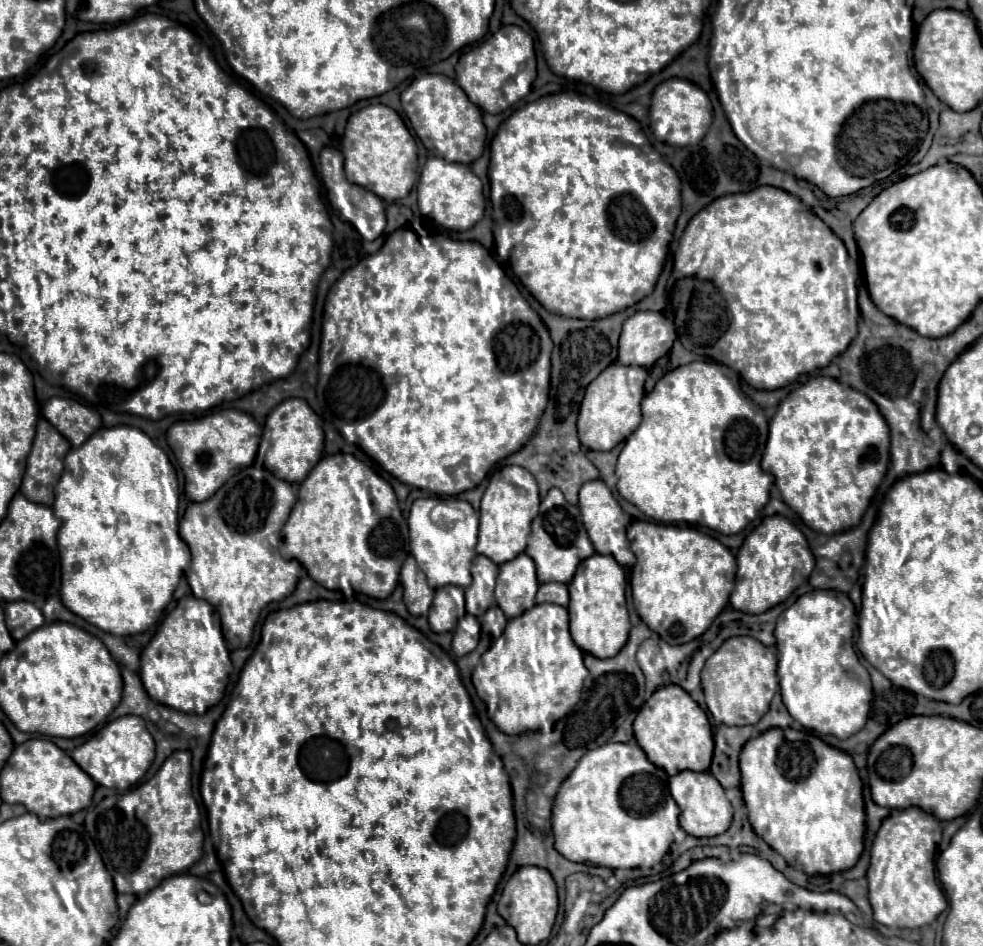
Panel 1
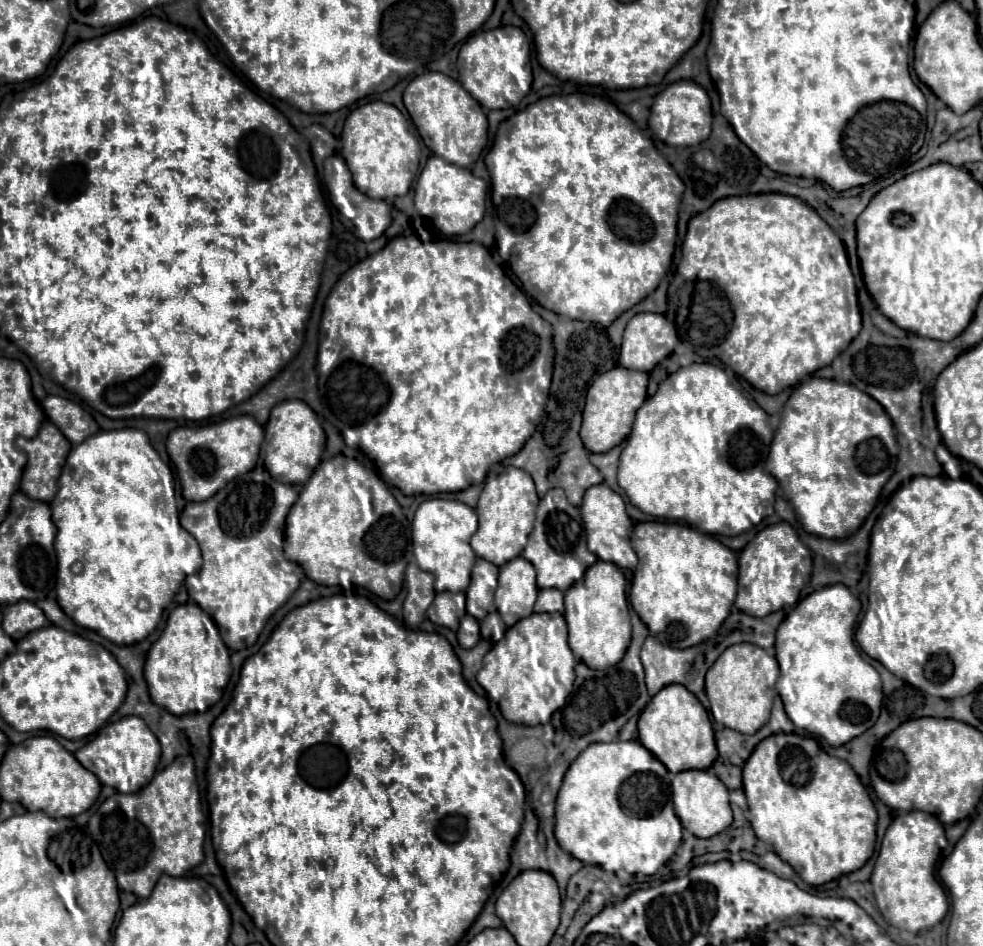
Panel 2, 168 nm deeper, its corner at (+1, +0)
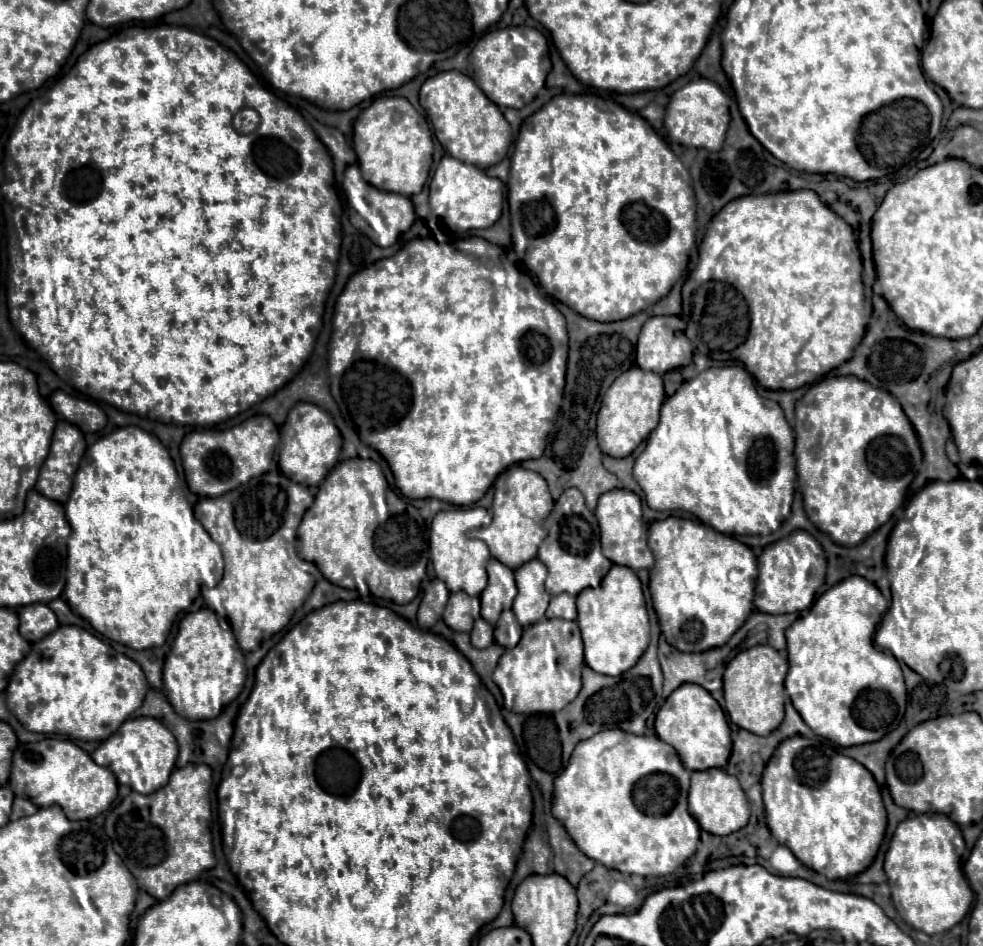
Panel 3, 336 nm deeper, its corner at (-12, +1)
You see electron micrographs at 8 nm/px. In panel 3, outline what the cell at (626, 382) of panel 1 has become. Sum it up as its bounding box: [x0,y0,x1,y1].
[596,366,664,458]

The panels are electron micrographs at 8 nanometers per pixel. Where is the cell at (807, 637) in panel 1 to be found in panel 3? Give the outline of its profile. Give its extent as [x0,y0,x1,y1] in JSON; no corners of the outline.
[784,576,908,746]

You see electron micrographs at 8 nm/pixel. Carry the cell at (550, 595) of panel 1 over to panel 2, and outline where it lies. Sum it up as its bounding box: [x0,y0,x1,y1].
[535,587,563,613]

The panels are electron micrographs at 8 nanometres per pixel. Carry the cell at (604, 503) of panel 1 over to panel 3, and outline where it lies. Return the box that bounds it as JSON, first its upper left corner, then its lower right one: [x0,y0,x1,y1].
[596,488,654,570]

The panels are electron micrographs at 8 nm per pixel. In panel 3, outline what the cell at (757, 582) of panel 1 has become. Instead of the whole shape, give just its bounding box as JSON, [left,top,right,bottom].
[754,530,822,614]

